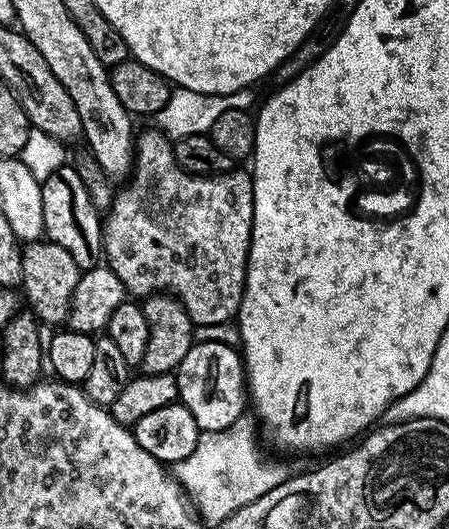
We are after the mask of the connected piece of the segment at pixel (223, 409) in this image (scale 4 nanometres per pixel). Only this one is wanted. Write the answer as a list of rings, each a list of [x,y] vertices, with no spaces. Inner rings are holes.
[[[215,340],[193,341],[190,352],[182,356],[182,364],[174,371],[179,402],[190,408],[190,416],[203,430],[229,429],[246,410],[246,375],[244,359],[236,346]]]

